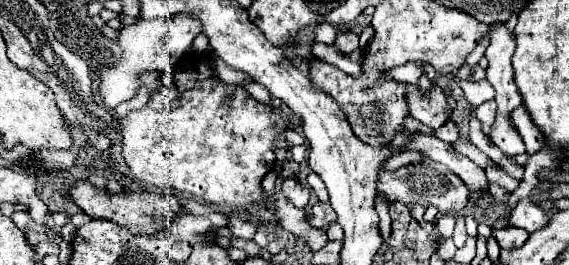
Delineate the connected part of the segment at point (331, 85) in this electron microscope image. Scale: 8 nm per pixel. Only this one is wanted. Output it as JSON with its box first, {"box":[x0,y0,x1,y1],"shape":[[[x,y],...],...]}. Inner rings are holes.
{"box":[308,62,408,148],"shape":[[[324,62],[310,64],[308,76],[316,86],[320,86],[328,94],[332,94],[340,108],[348,116],[352,132],[362,142],[368,142],[370,146],[376,146],[376,148],[388,146],[394,140],[394,134],[404,126],[404,120],[408,118],[408,104],[404,98],[406,84],[402,84],[398,80],[384,80],[380,84],[380,80],[370,82],[370,80],[362,80],[362,78],[352,78],[352,76],[348,78],[348,74],[340,74],[340,70],[336,70],[330,64],[324,64]]]}

